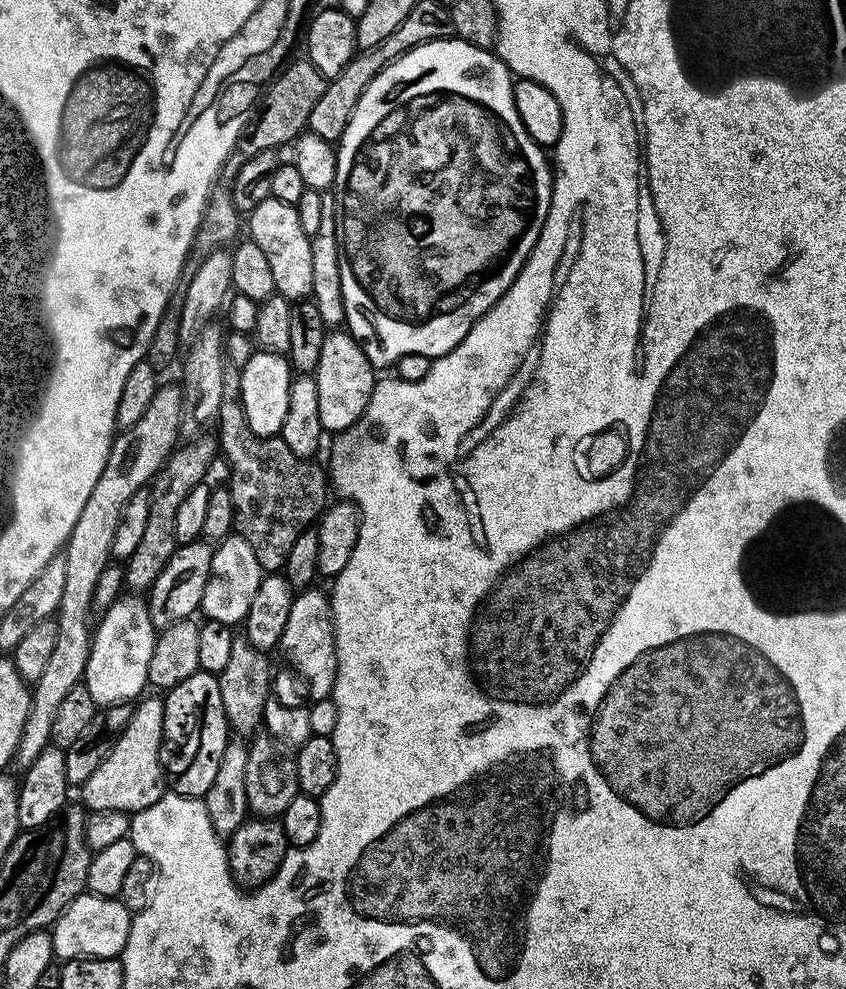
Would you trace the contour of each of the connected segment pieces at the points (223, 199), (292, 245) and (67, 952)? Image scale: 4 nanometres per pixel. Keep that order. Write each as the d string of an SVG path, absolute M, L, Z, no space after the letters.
M216 179L214 186L211 188L211 194L208 196L208 204L203 210L203 216L199 222L199 228L196 231L195 238L192 240L192 249L188 251L179 272L178 282L175 283L175 289L171 292L171 297L167 302L167 308L163 312L162 318L159 320L158 330L155 331L154 338L148 347L147 359L156 369L157 373L164 373L164 370L169 366L172 358L175 356L178 348L180 348L179 322L184 306L184 300L188 293L188 288L192 283L192 279L196 276L198 263L205 258L217 245L216 242L220 237L228 240L232 239L238 232L238 228L242 226L242 220L238 218L238 212L234 204L236 189L238 184L228 184L228 188L224 188L224 184Z
M271 198L260 200L252 217L246 220L250 239L266 254L266 262L270 262L270 271L274 273L274 286L279 295L290 302L303 301L311 297L314 282L314 261L310 259L312 253L312 237L302 230L302 222L298 218L295 204L278 202Z
M91 894L74 898L50 929L52 955L60 962L87 956L119 957L128 941L132 917L133 913L118 898Z

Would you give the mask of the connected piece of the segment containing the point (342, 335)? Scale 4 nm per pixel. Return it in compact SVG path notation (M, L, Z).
M332 330L327 333L314 375L318 386L318 418L322 418L325 433L347 432L364 417L378 379L374 366L351 332Z

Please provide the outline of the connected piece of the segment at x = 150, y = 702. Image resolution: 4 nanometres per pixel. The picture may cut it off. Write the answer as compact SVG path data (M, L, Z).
M145 695L132 708L130 722L112 741L106 758L98 762L98 770L94 770L94 774L90 774L90 778L86 778L86 782L79 785L78 792L81 796L79 799L88 812L122 810L135 814L154 806L154 802L160 800L162 795L160 744L164 741L164 702L159 695L147 696Z

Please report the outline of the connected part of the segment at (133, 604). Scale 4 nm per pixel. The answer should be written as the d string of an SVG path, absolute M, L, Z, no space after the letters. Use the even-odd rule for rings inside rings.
M121 595L102 613L92 633L92 649L82 684L90 690L90 698L94 698L98 706L135 701L148 684L148 667L154 654L158 630L150 622L147 603L141 597L140 600L136 597L139 595L128 595L132 596Z

